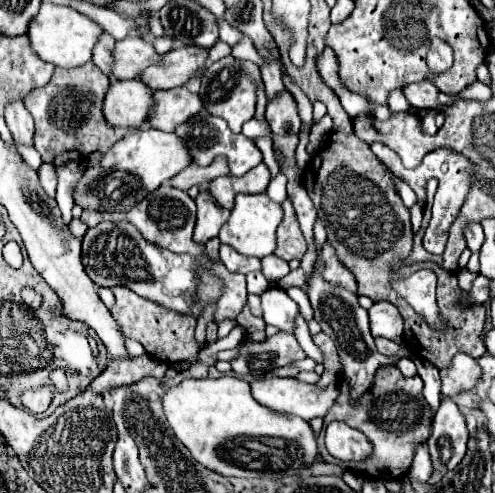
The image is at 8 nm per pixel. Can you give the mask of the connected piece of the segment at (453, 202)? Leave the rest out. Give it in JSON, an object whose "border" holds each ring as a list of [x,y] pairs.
{"border":[[[442,149],[442,151],[434,151],[434,153],[428,153],[426,159],[416,167],[416,169],[404,169],[400,157],[392,157],[386,153],[378,157],[396,177],[400,177],[402,181],[406,181],[418,199],[426,199],[426,183],[428,179],[436,177],[438,179],[438,191],[434,195],[434,205],[432,205],[432,219],[430,219],[430,225],[426,229],[426,235],[424,235],[424,249],[430,251],[430,253],[442,253],[444,247],[446,247],[446,239],[448,239],[448,229],[452,225],[452,221],[456,219],[466,195],[468,195],[468,189],[470,189],[470,173],[472,173],[472,165],[458,153],[454,151],[448,151],[448,149]]]}

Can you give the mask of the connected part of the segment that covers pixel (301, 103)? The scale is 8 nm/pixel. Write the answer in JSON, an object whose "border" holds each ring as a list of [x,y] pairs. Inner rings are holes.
{"border":[[[284,75],[282,79],[284,79],[284,85],[288,87],[288,91],[294,95],[296,103],[298,103],[298,111],[300,111],[302,121],[304,121],[306,125],[312,125],[312,103],[308,101],[308,97],[304,97],[304,93],[302,93],[294,83],[290,83],[290,79],[288,79],[286,75]]]}

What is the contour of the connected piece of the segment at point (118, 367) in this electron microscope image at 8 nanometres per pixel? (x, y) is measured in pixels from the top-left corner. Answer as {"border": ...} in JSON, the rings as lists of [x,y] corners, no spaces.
{"border":[[[148,353],[142,357],[118,357],[108,363],[108,367],[92,381],[94,393],[102,393],[104,389],[120,387],[120,385],[132,385],[140,381],[142,377],[164,377],[164,371],[169,368],[164,361],[156,361]]]}

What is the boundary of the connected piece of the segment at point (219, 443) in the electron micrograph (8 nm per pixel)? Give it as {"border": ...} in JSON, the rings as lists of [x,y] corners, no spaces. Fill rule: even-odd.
{"border":[[[240,377],[184,379],[166,391],[162,407],[176,439],[190,455],[206,469],[226,477],[290,477],[300,467],[314,463],[318,453],[316,437],[306,421],[258,405],[250,395],[248,381]]]}

